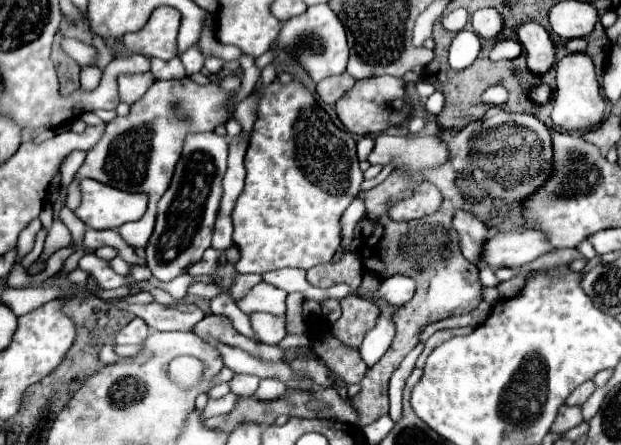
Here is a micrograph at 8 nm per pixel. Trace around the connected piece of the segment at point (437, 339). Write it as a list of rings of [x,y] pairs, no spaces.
[[[463,327],[463,329],[445,329],[445,331],[437,331],[437,333],[433,333],[433,335],[427,339],[425,349],[423,349],[423,353],[419,355],[419,359],[417,359],[417,367],[419,367],[419,369],[423,369],[425,359],[429,357],[429,353],[431,353],[435,347],[443,345],[443,343],[445,343],[445,341],[449,341],[451,337],[457,337],[457,335],[467,335],[467,333],[471,333],[471,331],[473,331],[471,327]]]

